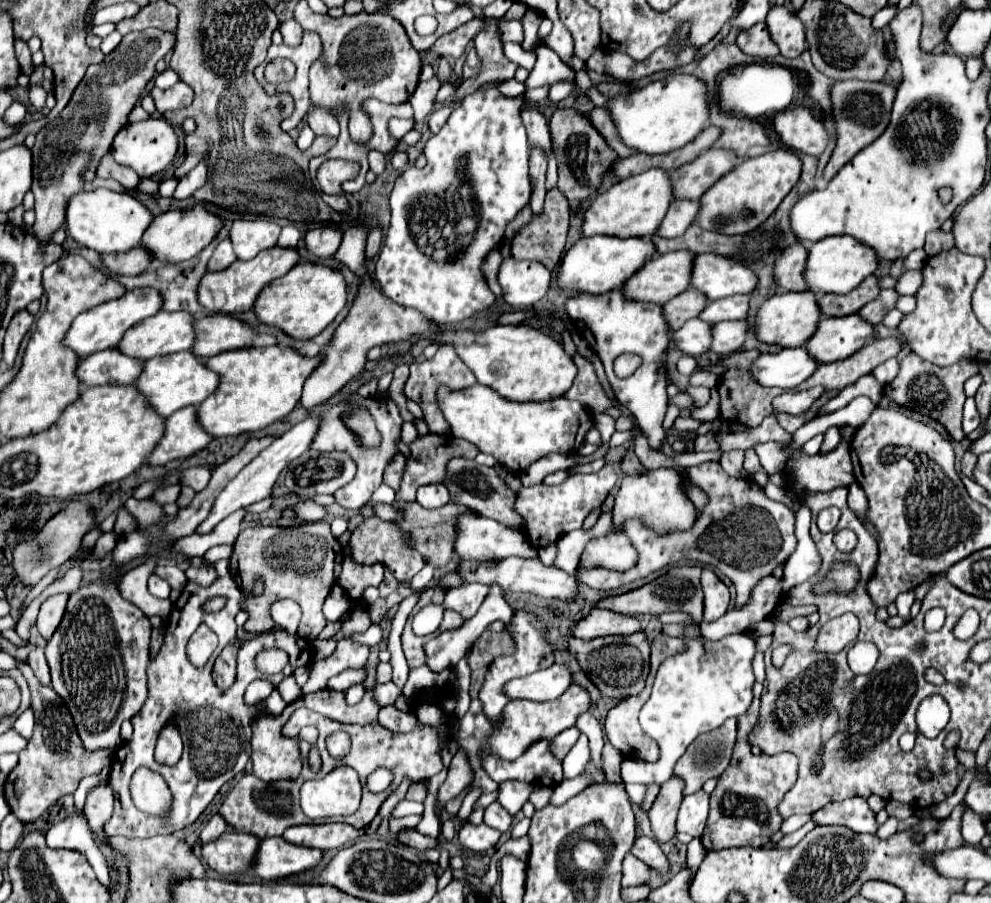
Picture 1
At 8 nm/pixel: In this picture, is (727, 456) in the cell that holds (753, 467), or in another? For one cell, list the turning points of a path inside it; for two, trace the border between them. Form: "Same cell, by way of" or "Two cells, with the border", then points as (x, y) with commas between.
Two cells, with the border (745, 450), (745, 459), (743, 462), (743, 466), (744, 469), (748, 472), (748, 476)

